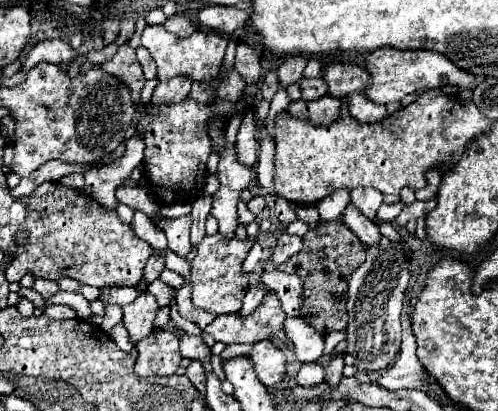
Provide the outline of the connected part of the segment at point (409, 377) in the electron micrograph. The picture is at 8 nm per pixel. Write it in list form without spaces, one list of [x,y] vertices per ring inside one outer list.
[[[404,311],[402,313],[402,351],[400,351],[400,359],[380,379],[376,379],[376,385],[384,387],[384,389],[412,387],[412,389],[426,391],[428,387],[424,387],[424,375],[426,375],[426,369],[420,365],[420,361],[416,357],[416,341],[414,341],[412,329],[410,329],[408,315]]]

